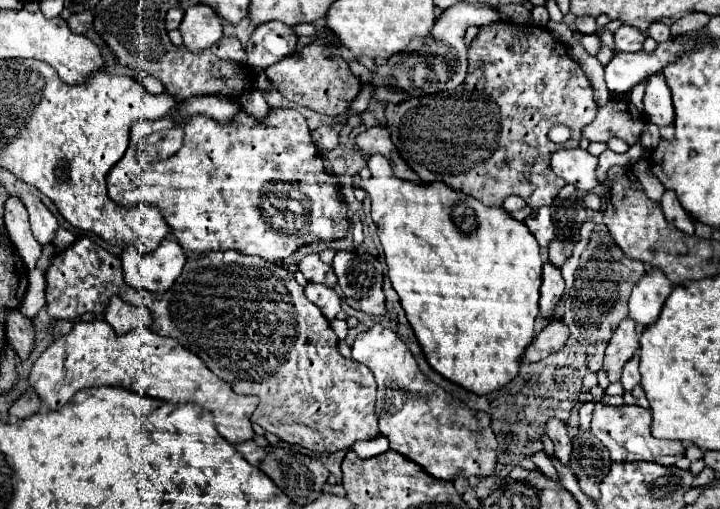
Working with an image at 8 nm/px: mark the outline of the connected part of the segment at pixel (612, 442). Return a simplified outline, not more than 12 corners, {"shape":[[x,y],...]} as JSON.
{"shape":[[595,403],[591,433],[611,461],[675,465],[649,433],[651,411]]}

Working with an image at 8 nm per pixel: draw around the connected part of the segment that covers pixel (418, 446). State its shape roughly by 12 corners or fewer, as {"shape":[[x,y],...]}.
{"shape":[[373,325],[351,357],[375,375],[393,451],[445,481],[489,477],[491,417],[425,379]]}

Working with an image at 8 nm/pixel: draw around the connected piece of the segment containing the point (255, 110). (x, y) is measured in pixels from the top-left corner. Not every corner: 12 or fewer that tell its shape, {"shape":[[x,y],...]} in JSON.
{"shape":[[259,89],[241,95],[241,107],[255,119],[269,111]]}

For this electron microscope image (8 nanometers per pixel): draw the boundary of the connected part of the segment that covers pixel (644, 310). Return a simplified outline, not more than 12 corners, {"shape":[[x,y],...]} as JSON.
{"shape":[[649,269],[633,287],[629,317],[653,325],[671,293],[669,279]]}

